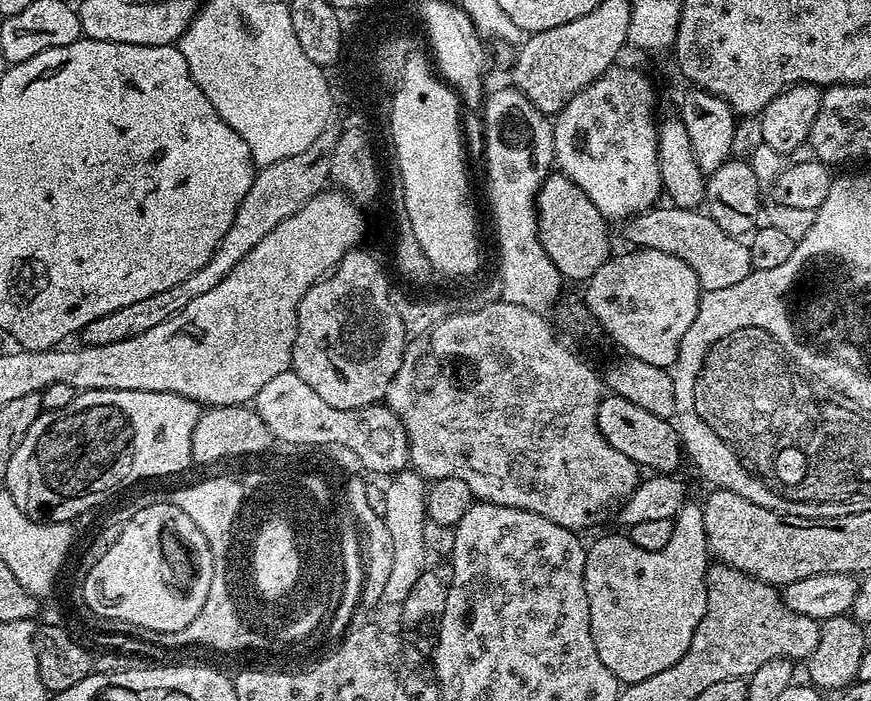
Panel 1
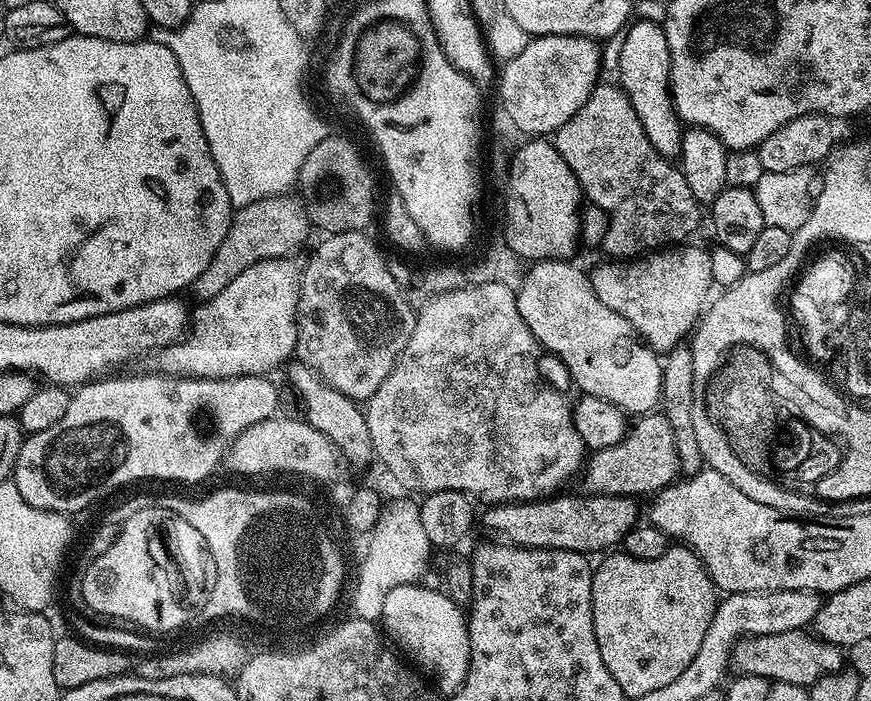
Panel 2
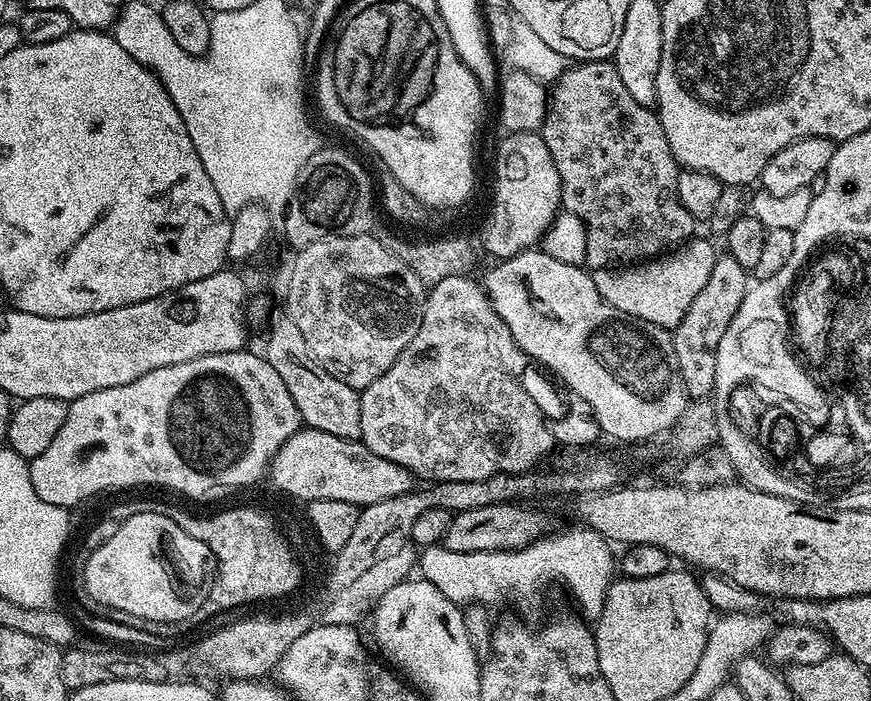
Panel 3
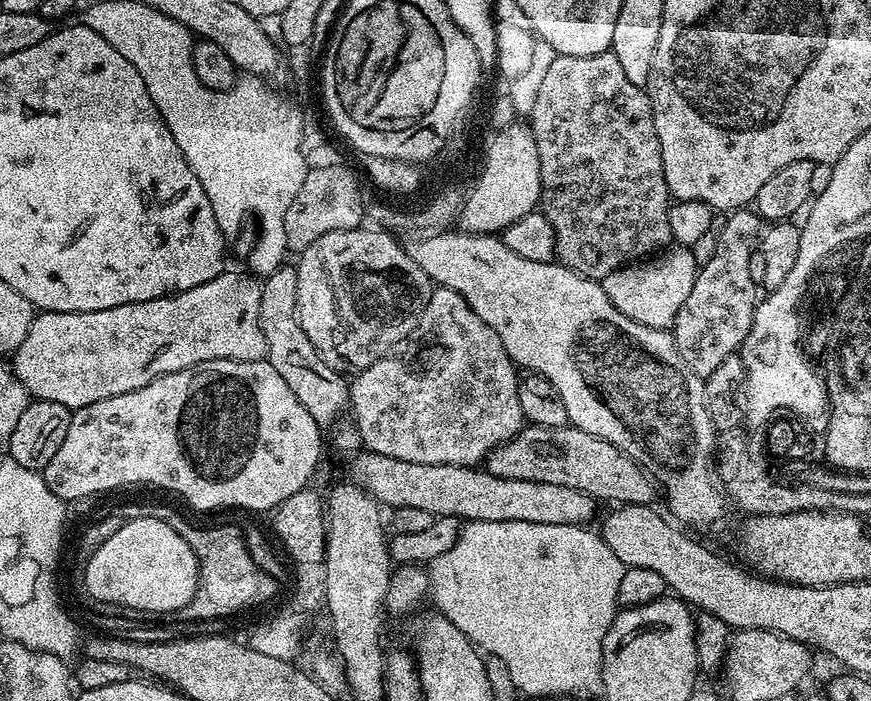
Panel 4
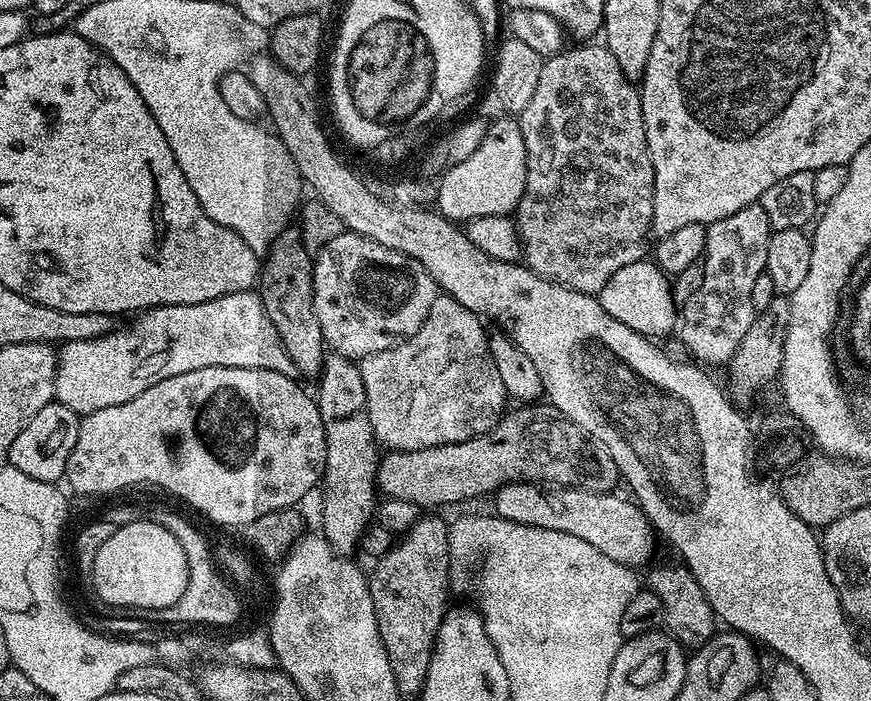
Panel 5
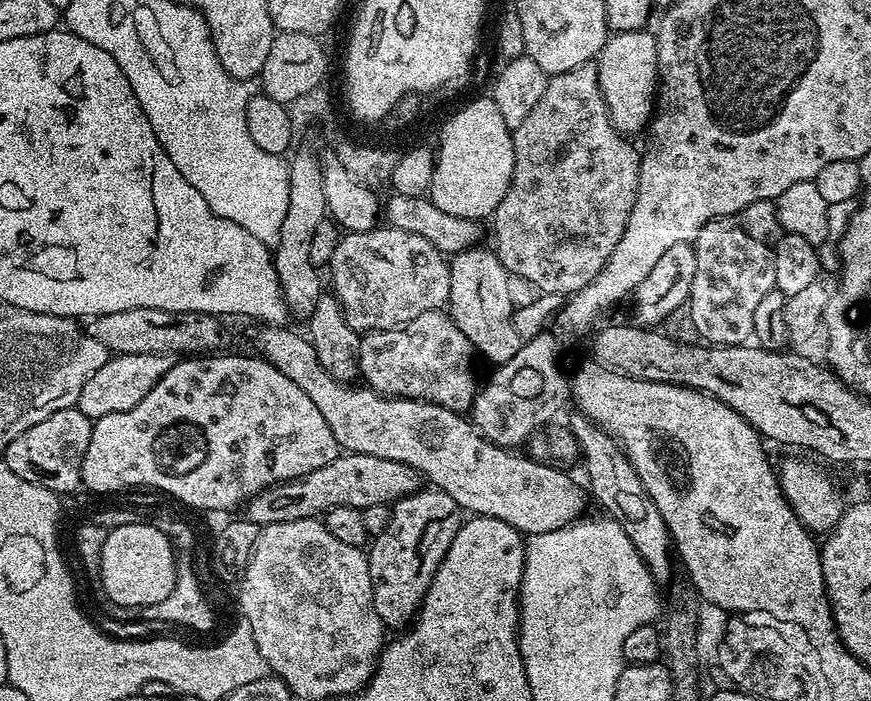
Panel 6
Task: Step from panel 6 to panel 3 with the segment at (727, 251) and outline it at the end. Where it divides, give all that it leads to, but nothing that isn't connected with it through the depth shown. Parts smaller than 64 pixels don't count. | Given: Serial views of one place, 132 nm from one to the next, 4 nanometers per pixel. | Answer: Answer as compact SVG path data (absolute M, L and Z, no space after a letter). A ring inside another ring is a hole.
M727 254L717 255L714 270L710 270L710 279L701 292L690 302L690 310L686 310L686 318L671 329L674 342L674 354L678 358L678 370L693 401L711 397L714 386L714 368L716 366L716 348L722 342L722 334L738 314L738 306L742 306L742 298L746 298L750 287L750 272L734 258Z

